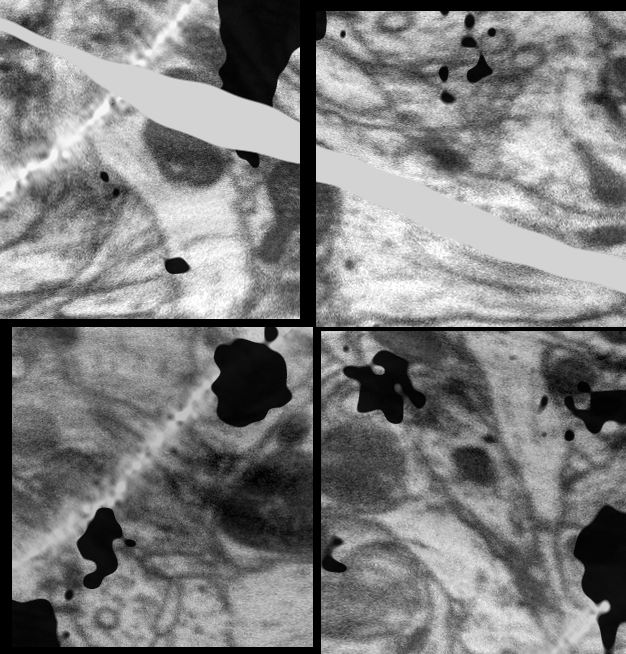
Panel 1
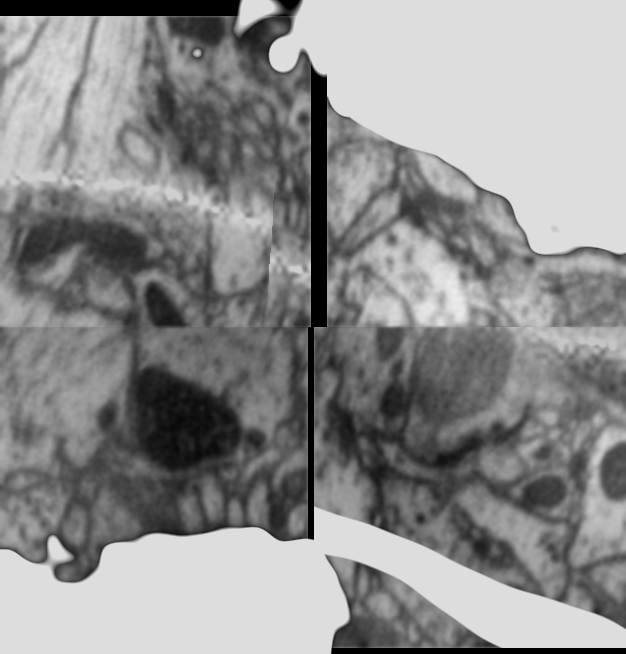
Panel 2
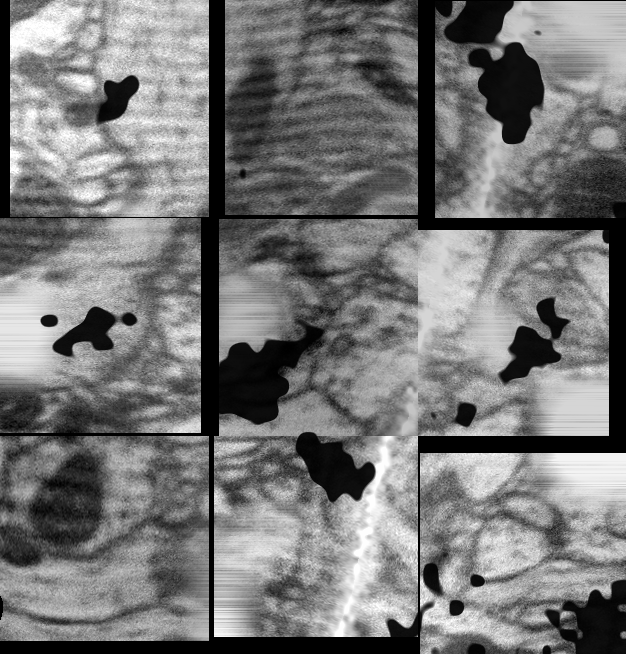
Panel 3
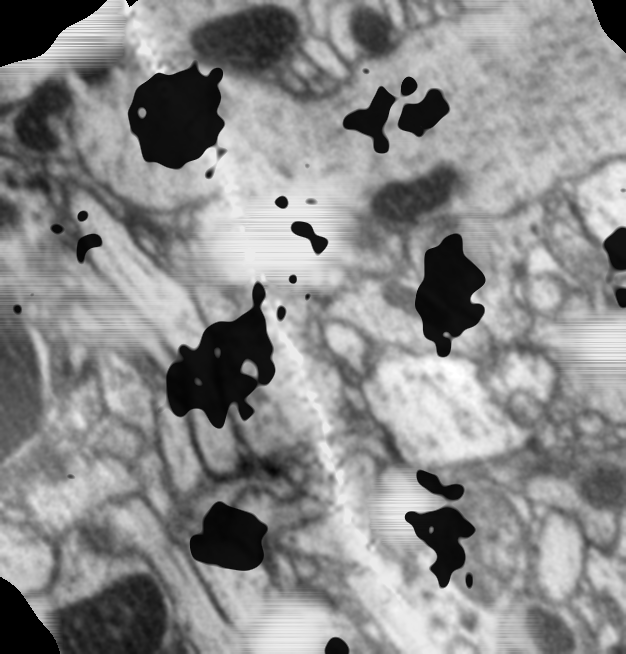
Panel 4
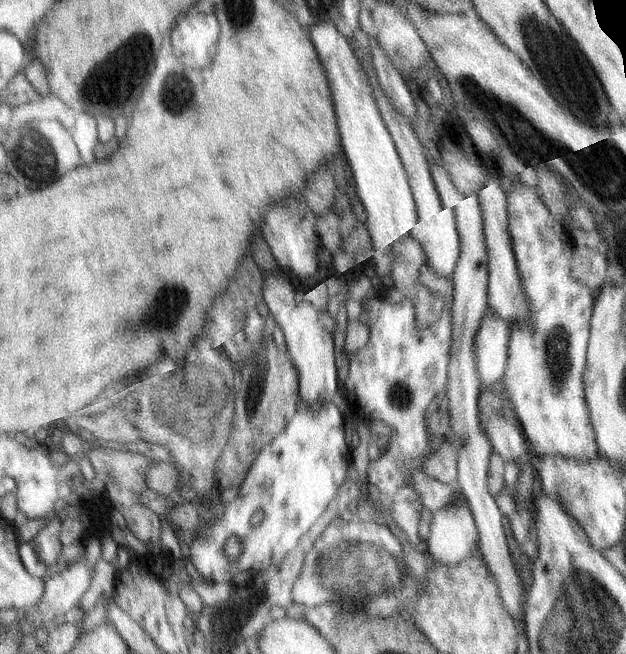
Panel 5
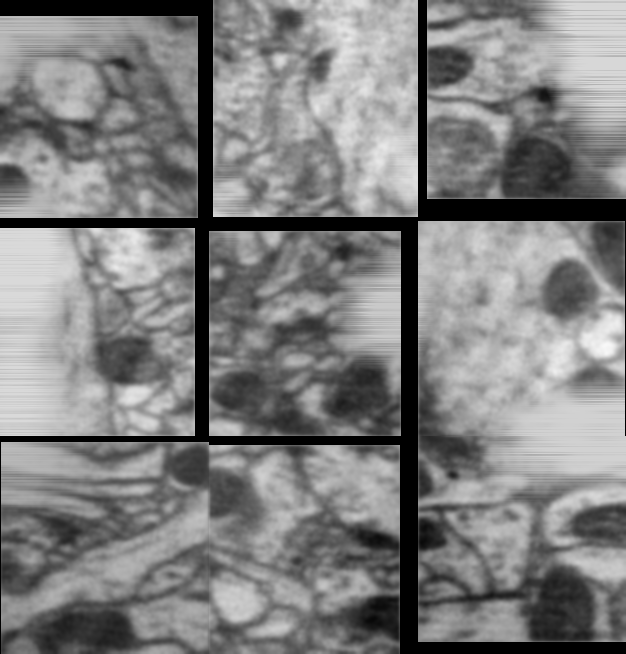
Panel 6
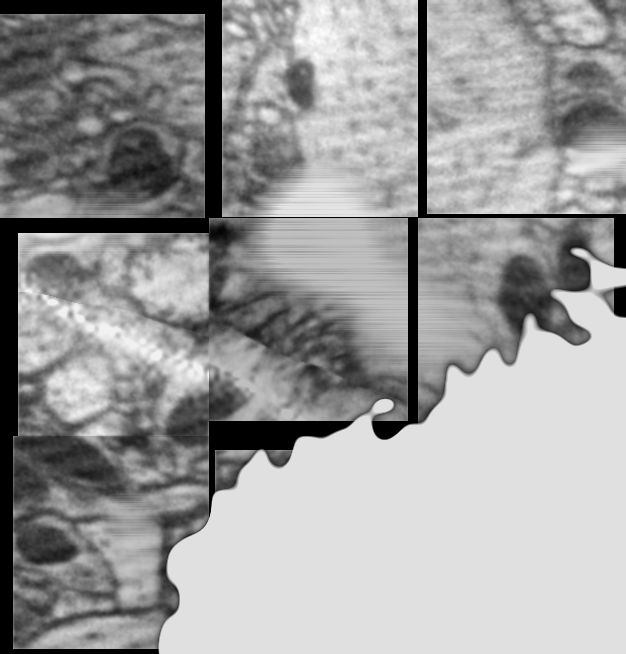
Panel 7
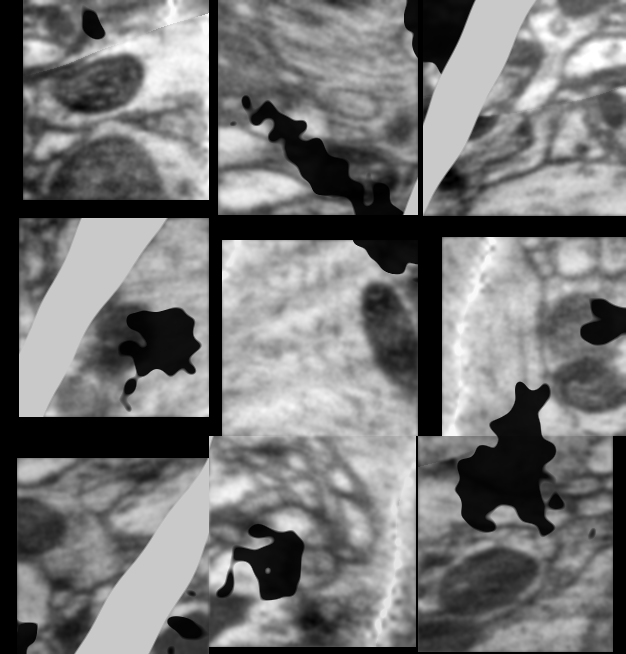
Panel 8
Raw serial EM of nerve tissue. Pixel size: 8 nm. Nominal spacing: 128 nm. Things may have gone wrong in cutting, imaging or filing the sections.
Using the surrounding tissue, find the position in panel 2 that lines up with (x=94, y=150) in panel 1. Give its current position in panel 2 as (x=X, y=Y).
(x=418, y=173)

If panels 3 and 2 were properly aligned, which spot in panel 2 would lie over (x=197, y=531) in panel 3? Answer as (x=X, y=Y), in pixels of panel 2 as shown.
(x=145, y=128)

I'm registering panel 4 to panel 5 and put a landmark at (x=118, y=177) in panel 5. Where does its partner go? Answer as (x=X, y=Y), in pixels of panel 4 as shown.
(x=326, y=99)

